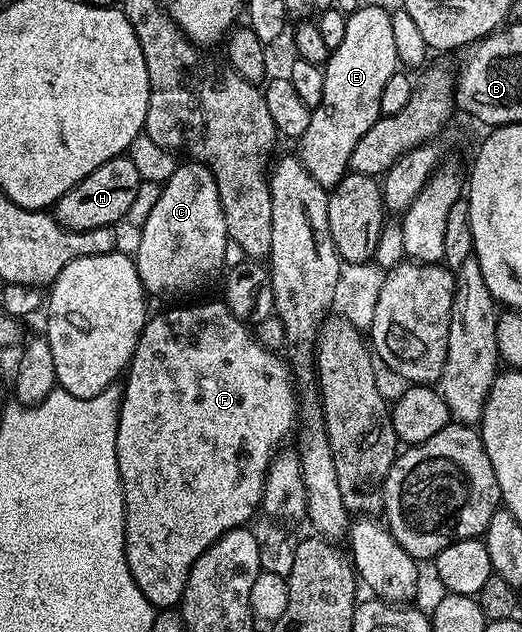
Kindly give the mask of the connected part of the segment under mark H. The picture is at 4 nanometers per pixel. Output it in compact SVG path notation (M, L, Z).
M124 154L117 156L115 159L97 166L93 174L89 174L81 182L77 182L53 205L53 215L64 228L74 232L84 232L94 228L109 228L118 225L118 220L122 221L127 215L127 211L133 205L133 200L141 196L141 179L137 166L130 155Z

